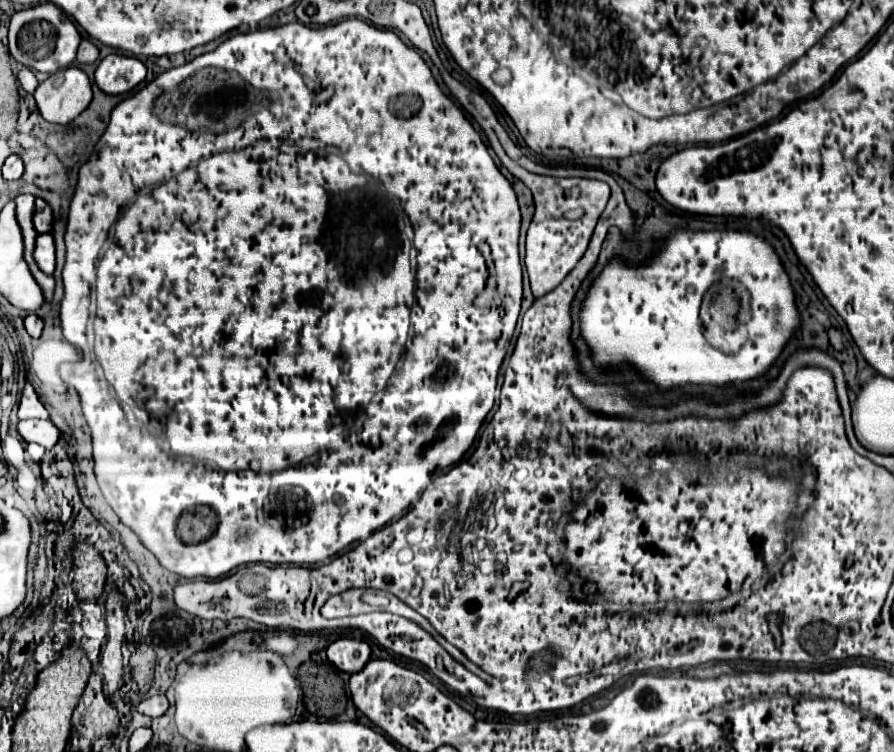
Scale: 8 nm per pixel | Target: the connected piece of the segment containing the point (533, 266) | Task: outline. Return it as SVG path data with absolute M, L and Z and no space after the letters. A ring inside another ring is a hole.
M449 87L450 95L462 107L462 109L480 124L485 133L489 147L494 151L496 156L501 159L501 163L517 177L521 179L533 193L535 199L535 215L531 221L531 227L527 231L527 255L525 255L525 267L529 271L529 281L531 281L531 291L535 297L543 297L545 293L549 293L551 289L555 289L565 275L583 261L583 253L587 257L599 256L601 245L599 247L589 245L589 239L593 235L593 229L597 225L599 215L603 213L607 201L609 201L609 185L611 183L611 175L599 169L583 169L583 177L591 177L591 179L579 179L579 177L571 177L571 179L561 179L561 177L543 177L543 175L535 175L529 173L527 169L523 169L521 165L517 165L513 159L509 159L505 155L504 149L498 137L493 131L493 127L487 123L485 113L491 113L492 107L486 101L486 98L479 91L472 93L468 87Z

